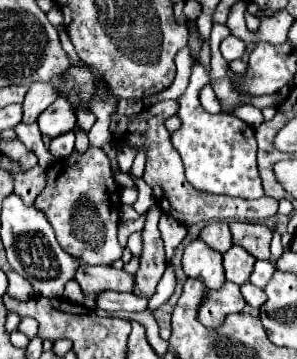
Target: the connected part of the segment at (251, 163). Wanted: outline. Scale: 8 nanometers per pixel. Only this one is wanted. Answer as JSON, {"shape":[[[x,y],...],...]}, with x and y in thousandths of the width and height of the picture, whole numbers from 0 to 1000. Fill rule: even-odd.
{"shape":[[[636,58],[636,136],[650,159],[643,220],[623,259],[596,276],[603,309],[596,326],[609,331],[609,354],[576,370],[576,398],[616,443],[630,504],[677,532],[798,532],[798,538],[744,538],[778,549],[818,554],[872,554],[892,543],[872,471],[865,471],[865,393],[859,365],[818,337],[785,320],[710,320],[670,287],[670,253],[704,237],[704,198],[670,175],[684,103],[663,81],[657,58]]]}

